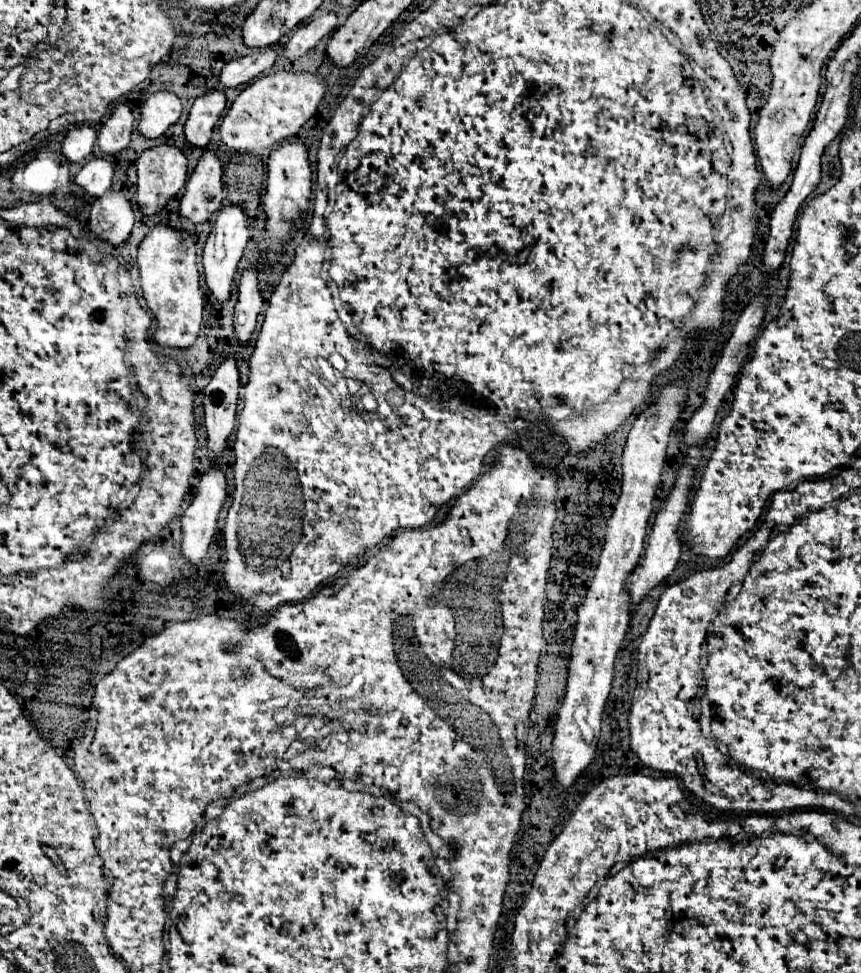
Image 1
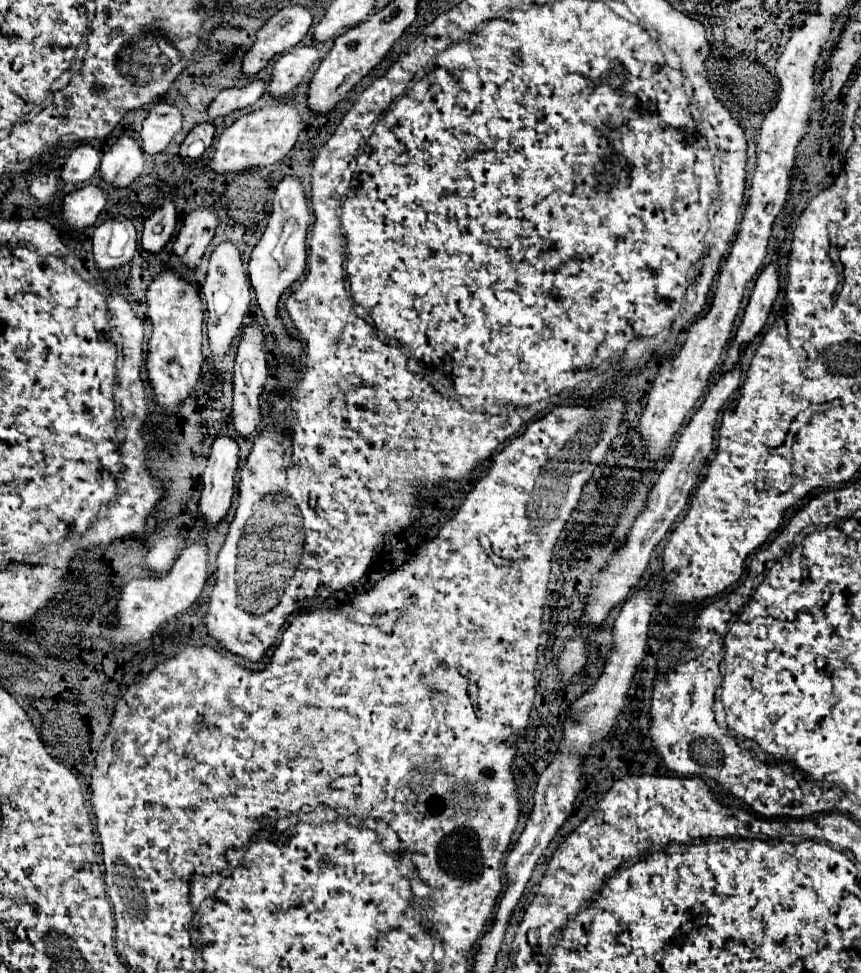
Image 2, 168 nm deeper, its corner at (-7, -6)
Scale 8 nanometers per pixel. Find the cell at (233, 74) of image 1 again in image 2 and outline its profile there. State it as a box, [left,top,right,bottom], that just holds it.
[209,79,267,121]

